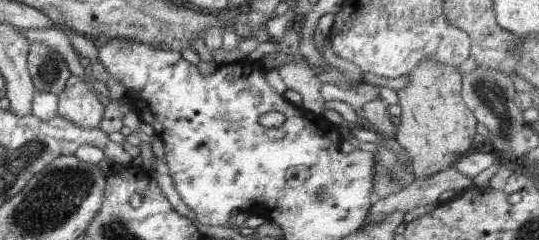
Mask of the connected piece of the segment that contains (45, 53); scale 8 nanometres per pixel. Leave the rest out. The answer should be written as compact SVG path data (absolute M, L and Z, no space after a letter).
M32 43L27 57L28 71L34 87L42 93L60 95L71 76L64 58L43 43Z

